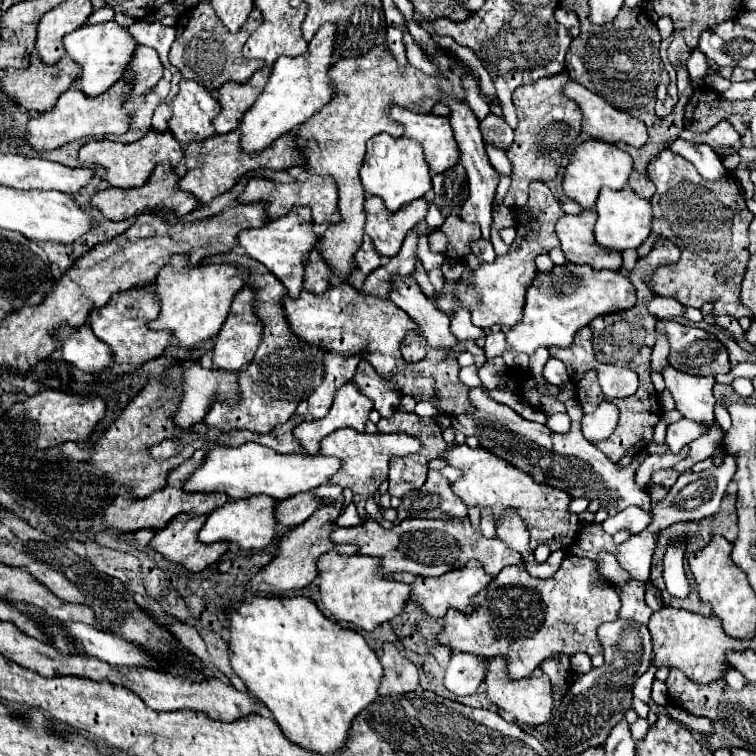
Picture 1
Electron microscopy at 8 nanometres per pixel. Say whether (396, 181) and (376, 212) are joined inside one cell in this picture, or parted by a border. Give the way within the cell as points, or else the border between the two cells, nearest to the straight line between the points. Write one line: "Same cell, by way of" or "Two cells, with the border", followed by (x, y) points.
Two cells, with the border (371, 195), (382, 198), (384, 205), (391, 212), (396, 212), (401, 206), (407, 205), (409, 202), (427, 197)

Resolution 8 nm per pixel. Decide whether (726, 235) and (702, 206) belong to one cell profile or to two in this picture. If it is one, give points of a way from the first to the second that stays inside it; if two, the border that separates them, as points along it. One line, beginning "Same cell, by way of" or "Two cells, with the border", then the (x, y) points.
Same cell, by way of (713, 220)

